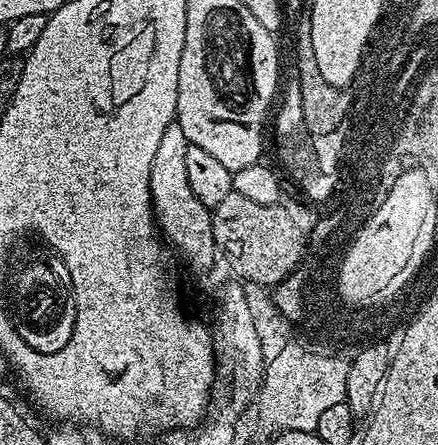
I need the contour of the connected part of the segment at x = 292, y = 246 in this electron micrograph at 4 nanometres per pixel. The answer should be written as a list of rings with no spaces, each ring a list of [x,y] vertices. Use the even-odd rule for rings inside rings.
[[[232,190],[212,209],[213,236],[216,249],[223,254],[236,279],[273,288],[289,274],[287,266],[300,263],[305,253],[307,234],[284,205],[258,205]]]

